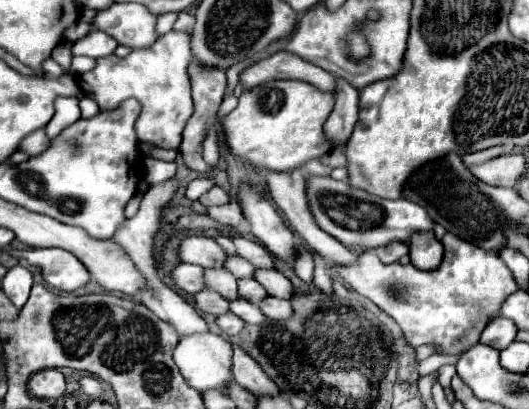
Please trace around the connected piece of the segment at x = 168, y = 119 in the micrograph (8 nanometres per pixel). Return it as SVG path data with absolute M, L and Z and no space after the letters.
M171 30L161 40L153 42L153 46L133 50L127 58L117 58L115 54L97 58L97 66L91 72L85 72L79 76L81 90L91 96L99 110L113 110L127 98L137 98L143 106L135 130L141 142L157 144L161 148L179 148L181 132L185 128L185 122L193 114L193 102L189 94L189 62L191 62L191 50L189 50L189 34Z

